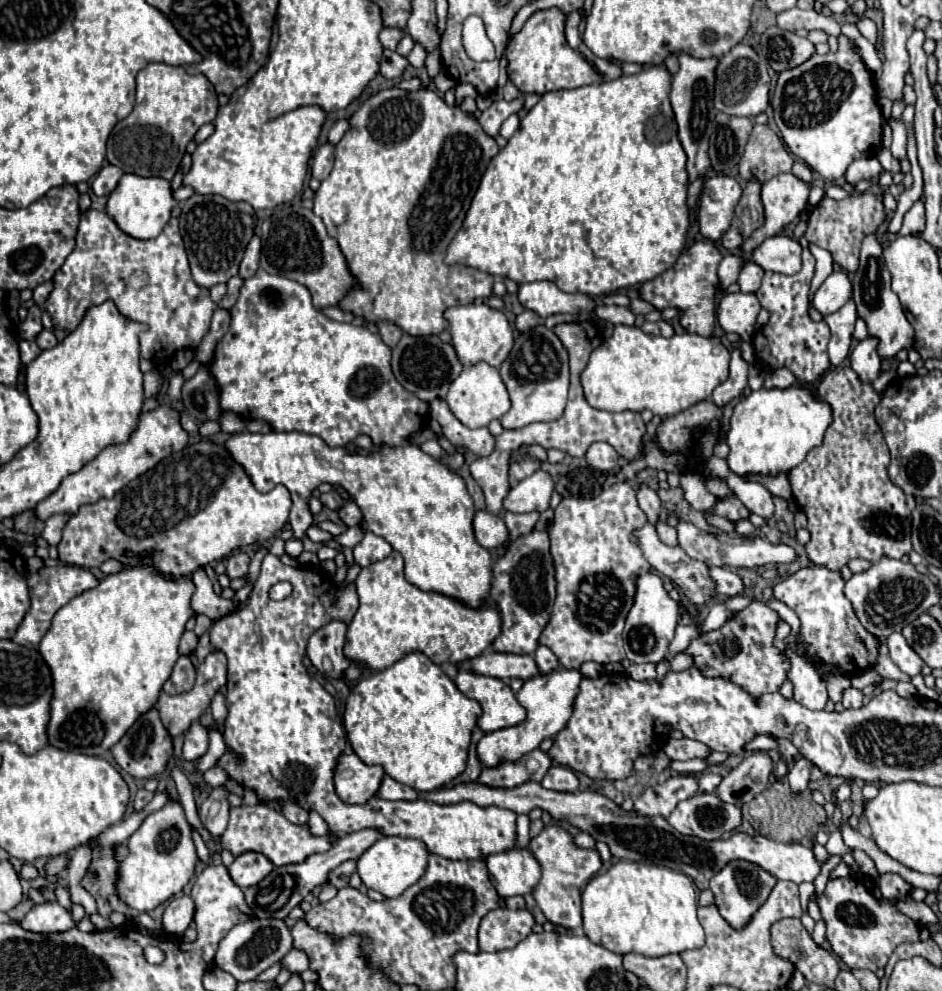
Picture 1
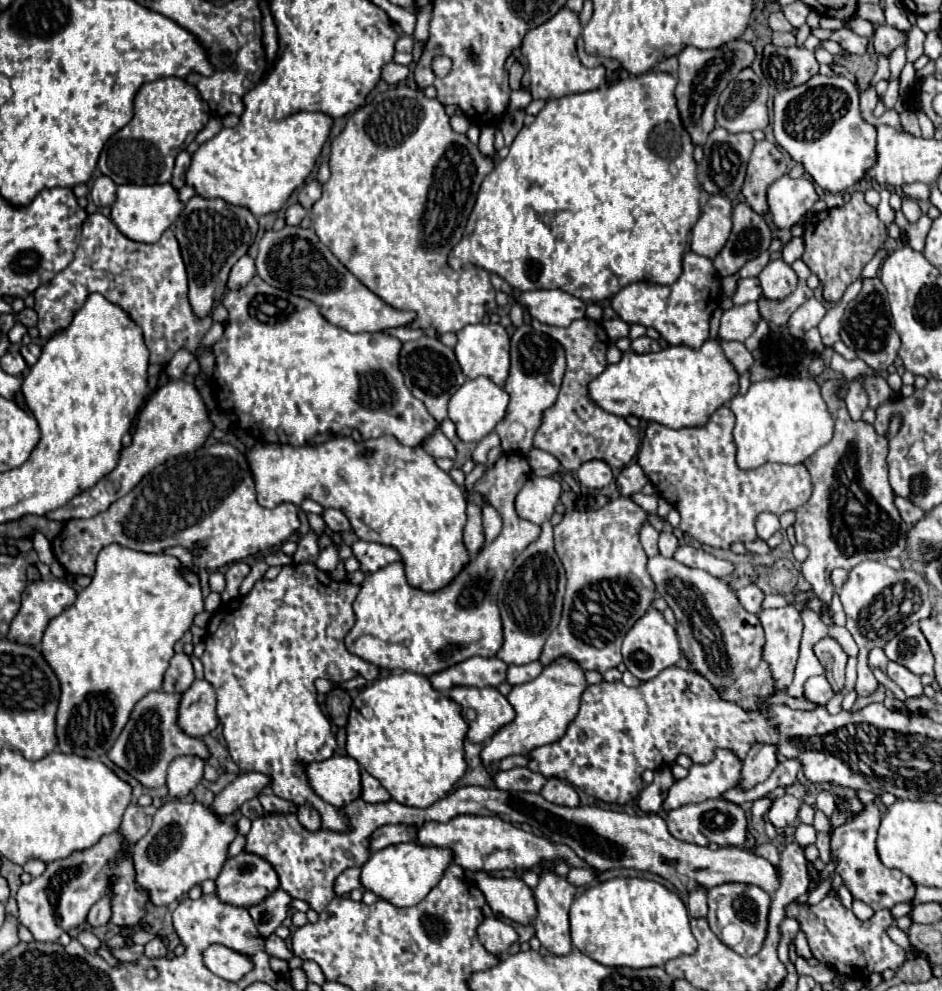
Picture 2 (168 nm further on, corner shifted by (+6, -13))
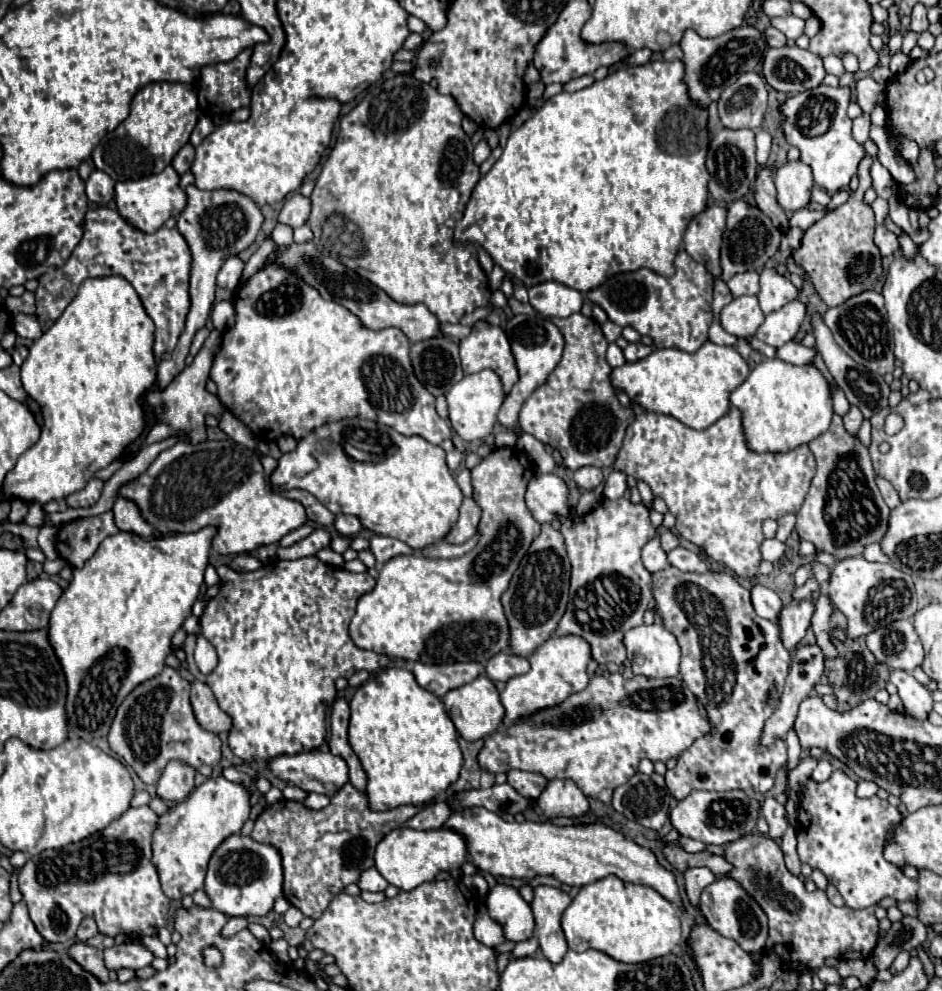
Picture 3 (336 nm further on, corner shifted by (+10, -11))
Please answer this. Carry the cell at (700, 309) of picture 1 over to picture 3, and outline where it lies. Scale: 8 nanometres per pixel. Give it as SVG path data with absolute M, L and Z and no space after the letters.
M685 249L675 257L675 275L661 277L651 269L637 269L611 277L601 287L587 293L587 297L601 305L609 319L621 327L633 327L641 335L649 335L655 347L677 347L693 353L707 341L707 329L713 321L713 277L703 263L693 261Z

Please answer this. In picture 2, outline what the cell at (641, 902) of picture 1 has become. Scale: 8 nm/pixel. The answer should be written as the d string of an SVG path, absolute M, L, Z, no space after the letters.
M615 877L587 887L571 905L569 931L573 947L611 967L663 967L669 959L697 949L683 901L661 883L635 877Z

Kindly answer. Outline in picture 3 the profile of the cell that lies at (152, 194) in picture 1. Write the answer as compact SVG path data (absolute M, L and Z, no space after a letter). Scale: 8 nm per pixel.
M173 167L163 169L163 173L159 175L151 175L151 177L143 177L137 181L121 181L115 185L115 203L117 203L117 211L119 215L133 225L135 229L143 231L143 233L155 233L169 217L177 217L185 203L185 191L179 187L179 175L175 173Z

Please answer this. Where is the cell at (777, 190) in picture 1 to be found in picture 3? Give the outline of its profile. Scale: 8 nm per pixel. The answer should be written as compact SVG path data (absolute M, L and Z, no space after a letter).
M789 161L775 173L775 187L777 187L777 203L787 213L795 213L809 205L813 177L811 167L801 161Z

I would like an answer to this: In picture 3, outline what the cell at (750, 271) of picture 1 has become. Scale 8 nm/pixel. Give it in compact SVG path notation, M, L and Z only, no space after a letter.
M747 271L735 275L729 283L729 291L733 297L741 295L757 295L759 293L759 273L757 271Z

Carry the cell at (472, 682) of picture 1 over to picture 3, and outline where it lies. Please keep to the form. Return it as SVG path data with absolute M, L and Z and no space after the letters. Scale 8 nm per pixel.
M479 675L475 681L467 683L467 685L451 689L443 697L443 703L445 703L445 709L451 717L451 721L457 727L457 733L465 741L477 741L477 739L483 739L491 733L495 733L499 729L503 717L505 717L505 709L499 701L499 691L495 689L495 685L485 675Z

